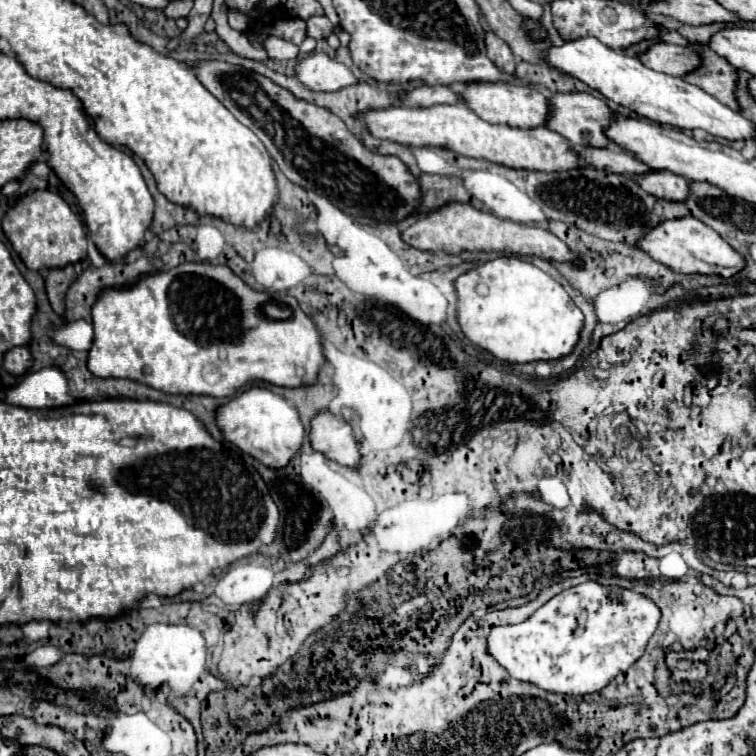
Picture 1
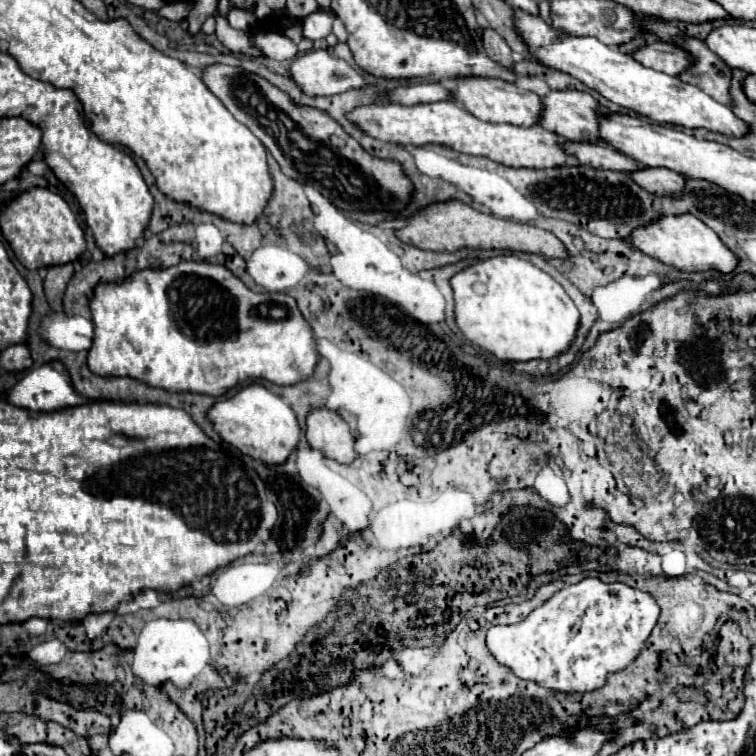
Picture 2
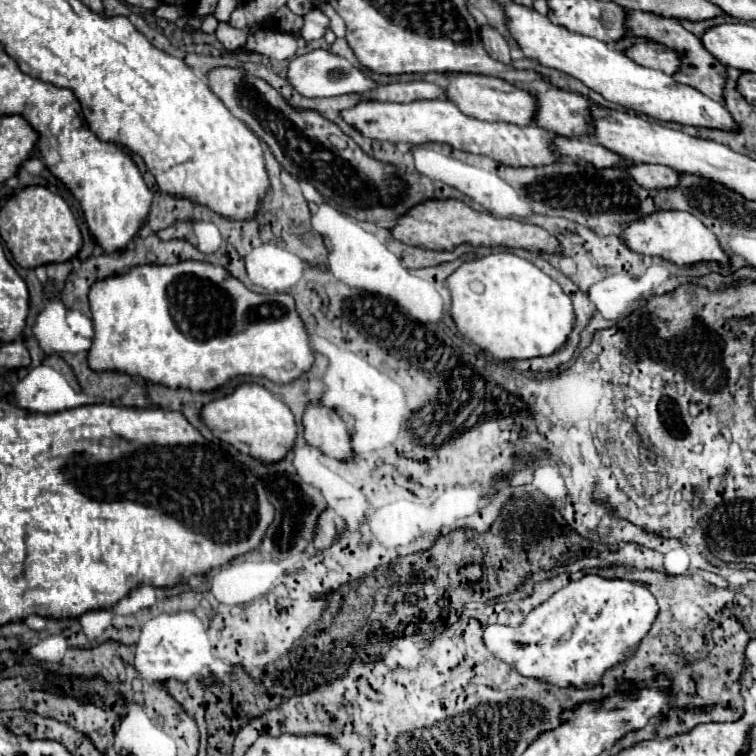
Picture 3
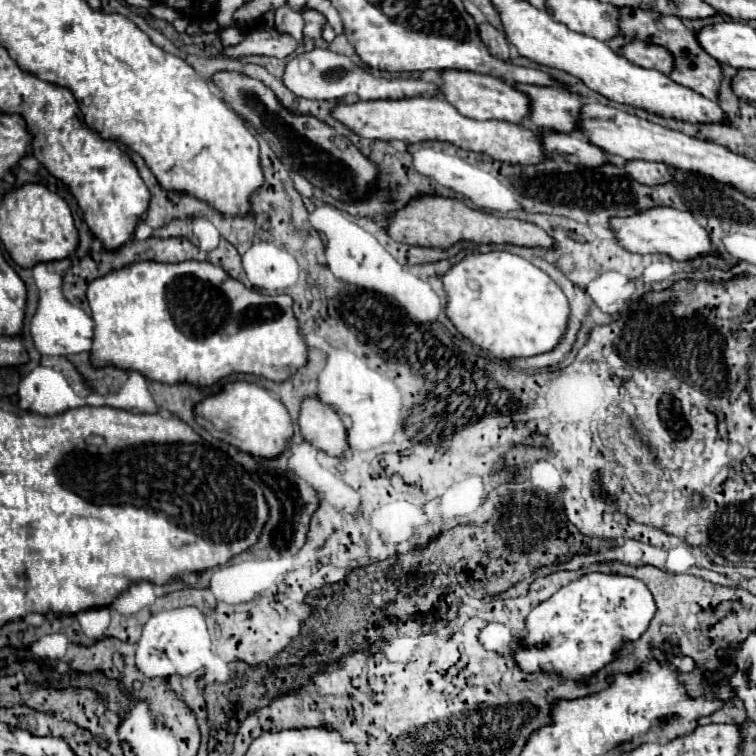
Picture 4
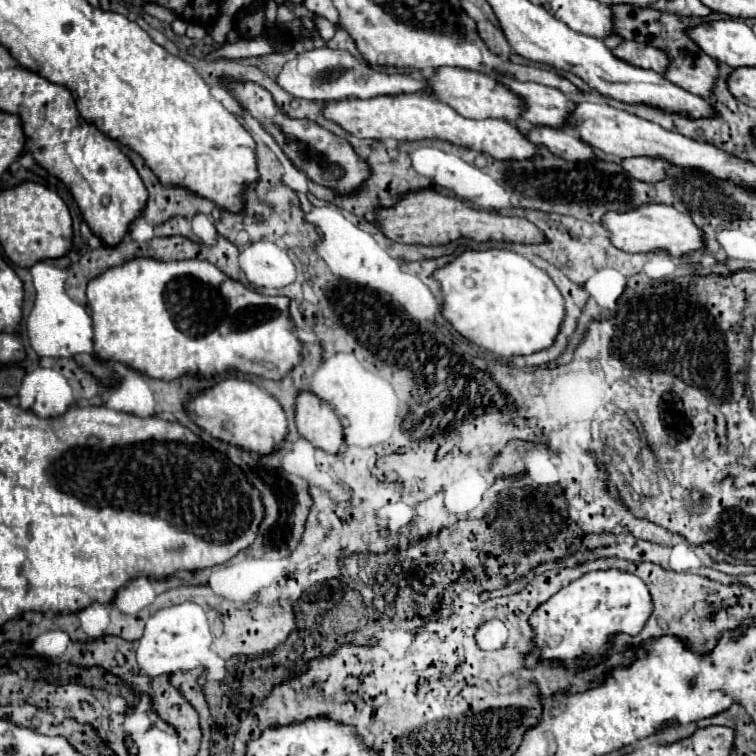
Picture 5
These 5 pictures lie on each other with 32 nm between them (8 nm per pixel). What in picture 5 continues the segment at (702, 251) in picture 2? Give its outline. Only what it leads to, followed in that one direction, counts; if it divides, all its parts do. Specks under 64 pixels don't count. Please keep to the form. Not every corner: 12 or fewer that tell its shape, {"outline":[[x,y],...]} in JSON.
{"outline":[[664,204],[608,212],[624,252],[688,256],[706,246],[690,214]]}

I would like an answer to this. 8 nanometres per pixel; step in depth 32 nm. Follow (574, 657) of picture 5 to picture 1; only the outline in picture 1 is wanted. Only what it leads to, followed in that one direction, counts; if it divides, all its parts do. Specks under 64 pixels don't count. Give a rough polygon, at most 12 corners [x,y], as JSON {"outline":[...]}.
{"outline":[[590,580],[487,647],[554,694],[606,688],[660,608]]}

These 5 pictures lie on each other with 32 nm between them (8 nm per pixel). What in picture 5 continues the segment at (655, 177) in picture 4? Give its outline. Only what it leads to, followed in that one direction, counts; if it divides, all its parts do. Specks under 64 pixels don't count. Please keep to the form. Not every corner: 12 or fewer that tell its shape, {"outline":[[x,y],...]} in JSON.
{"outline":[[622,160],[640,182],[666,178],[664,160]]}

